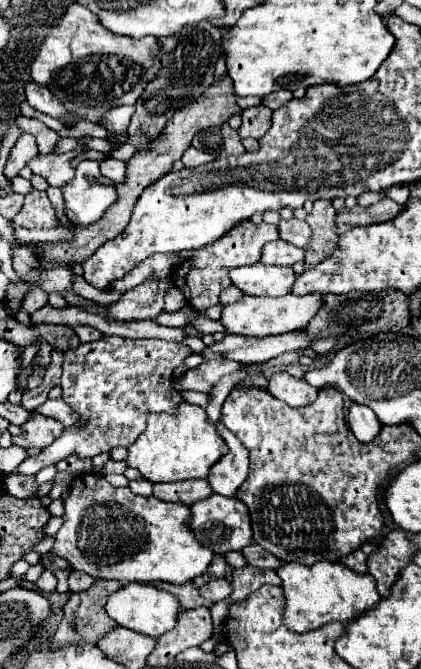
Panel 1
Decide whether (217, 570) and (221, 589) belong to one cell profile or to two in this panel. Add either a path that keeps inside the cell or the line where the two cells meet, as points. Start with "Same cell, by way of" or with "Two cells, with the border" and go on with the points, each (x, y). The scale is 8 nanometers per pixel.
Two cells, with the border (198, 588), (202, 588), (202, 585), (206, 585), (206, 583), (215, 582), (215, 580), (228, 578)

